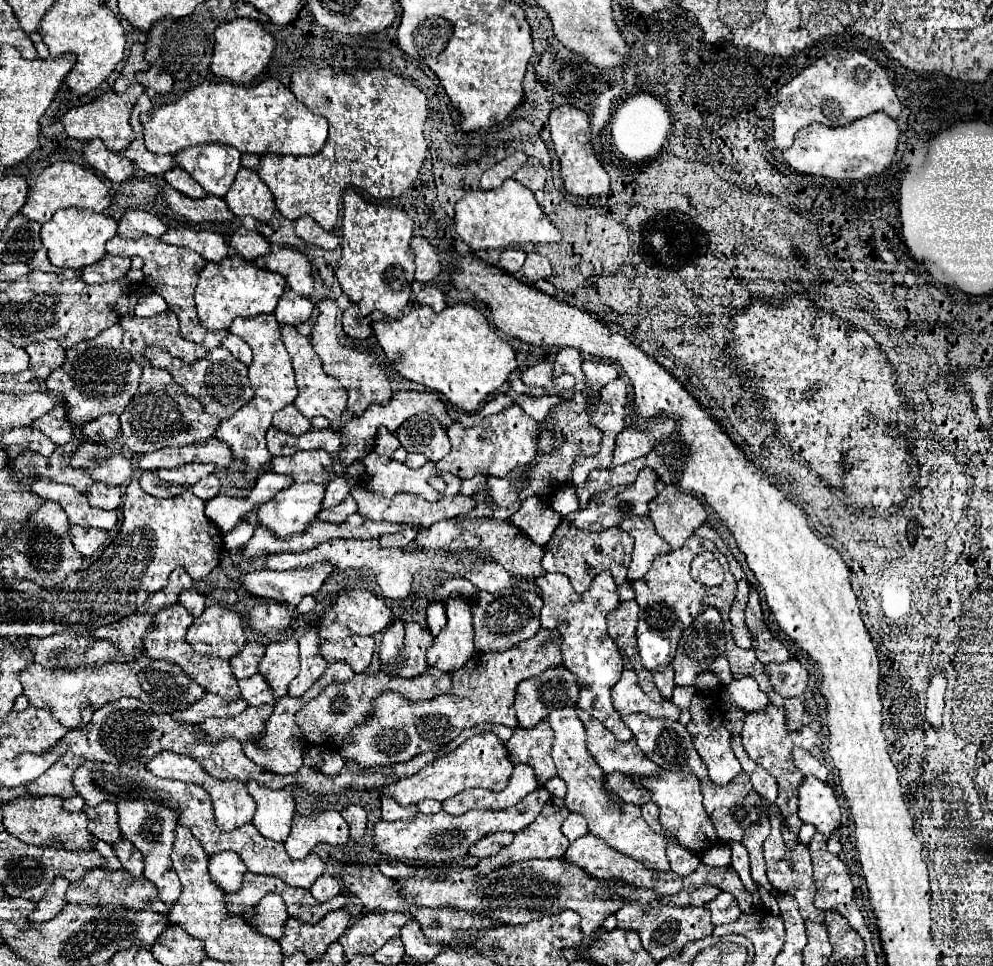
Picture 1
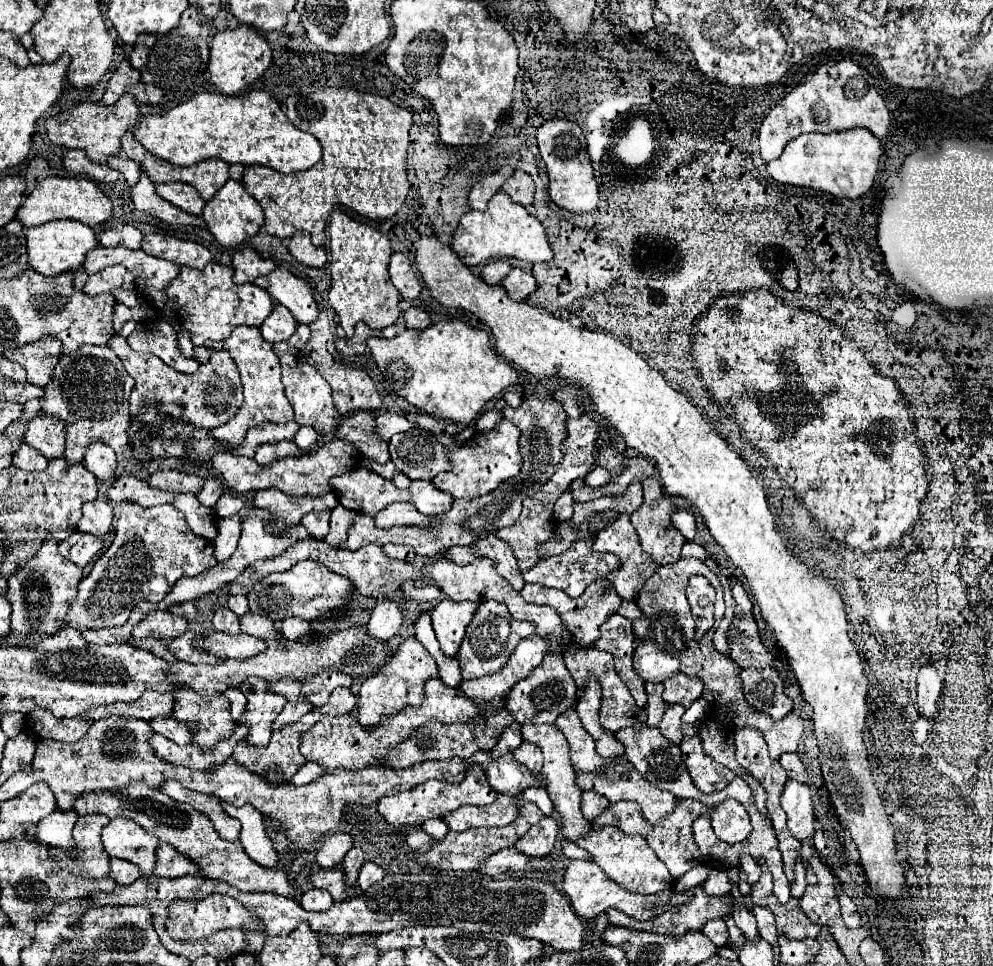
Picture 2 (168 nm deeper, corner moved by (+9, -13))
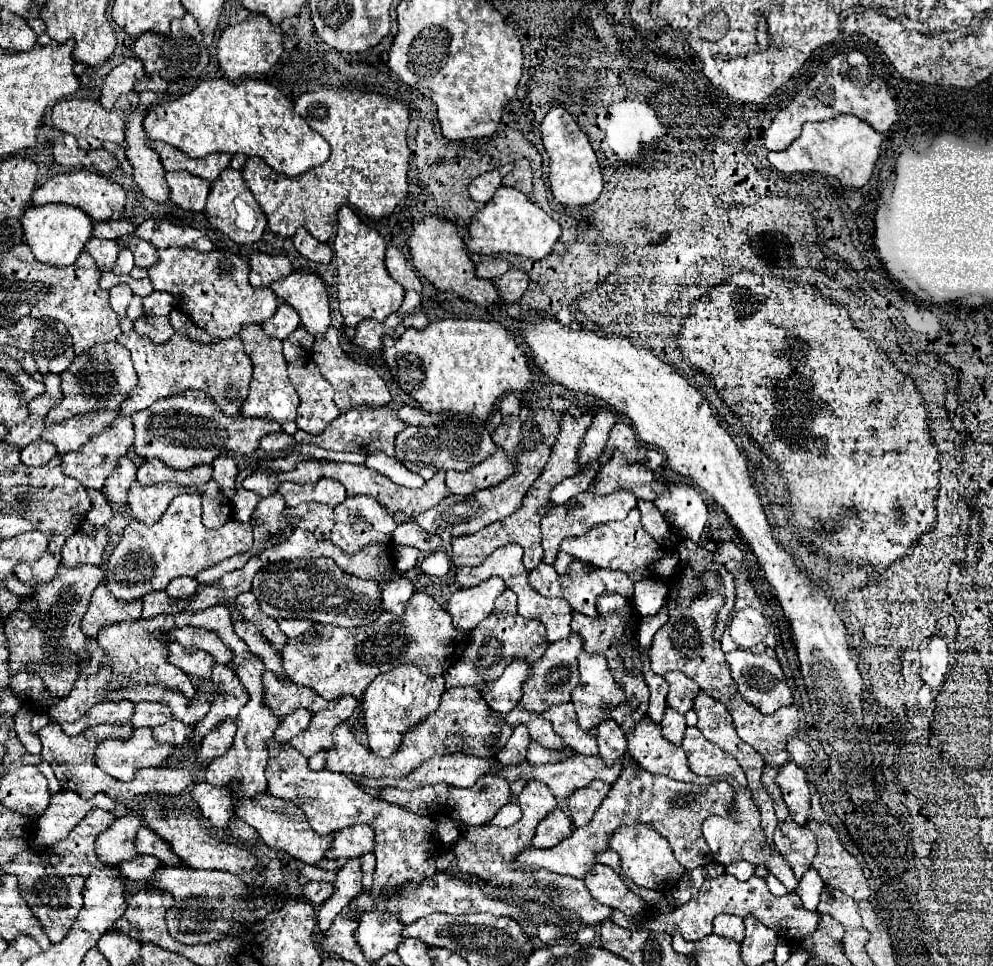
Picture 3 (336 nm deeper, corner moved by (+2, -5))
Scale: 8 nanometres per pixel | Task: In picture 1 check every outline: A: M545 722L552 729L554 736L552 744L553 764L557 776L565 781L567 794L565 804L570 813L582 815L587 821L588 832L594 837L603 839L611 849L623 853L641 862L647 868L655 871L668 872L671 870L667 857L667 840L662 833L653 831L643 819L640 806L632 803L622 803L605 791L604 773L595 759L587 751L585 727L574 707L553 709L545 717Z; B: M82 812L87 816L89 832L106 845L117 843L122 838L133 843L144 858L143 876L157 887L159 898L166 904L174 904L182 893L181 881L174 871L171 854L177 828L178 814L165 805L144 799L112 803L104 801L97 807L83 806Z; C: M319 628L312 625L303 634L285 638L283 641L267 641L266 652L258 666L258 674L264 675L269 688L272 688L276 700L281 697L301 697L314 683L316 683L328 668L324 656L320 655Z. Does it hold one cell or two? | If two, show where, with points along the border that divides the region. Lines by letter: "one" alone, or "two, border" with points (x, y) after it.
A: one
B: two, border (116, 804), (118, 829), (122, 837)
C: two, border (299, 635), (297, 638), (299, 667), (296, 675), (288, 684), (288, 694)

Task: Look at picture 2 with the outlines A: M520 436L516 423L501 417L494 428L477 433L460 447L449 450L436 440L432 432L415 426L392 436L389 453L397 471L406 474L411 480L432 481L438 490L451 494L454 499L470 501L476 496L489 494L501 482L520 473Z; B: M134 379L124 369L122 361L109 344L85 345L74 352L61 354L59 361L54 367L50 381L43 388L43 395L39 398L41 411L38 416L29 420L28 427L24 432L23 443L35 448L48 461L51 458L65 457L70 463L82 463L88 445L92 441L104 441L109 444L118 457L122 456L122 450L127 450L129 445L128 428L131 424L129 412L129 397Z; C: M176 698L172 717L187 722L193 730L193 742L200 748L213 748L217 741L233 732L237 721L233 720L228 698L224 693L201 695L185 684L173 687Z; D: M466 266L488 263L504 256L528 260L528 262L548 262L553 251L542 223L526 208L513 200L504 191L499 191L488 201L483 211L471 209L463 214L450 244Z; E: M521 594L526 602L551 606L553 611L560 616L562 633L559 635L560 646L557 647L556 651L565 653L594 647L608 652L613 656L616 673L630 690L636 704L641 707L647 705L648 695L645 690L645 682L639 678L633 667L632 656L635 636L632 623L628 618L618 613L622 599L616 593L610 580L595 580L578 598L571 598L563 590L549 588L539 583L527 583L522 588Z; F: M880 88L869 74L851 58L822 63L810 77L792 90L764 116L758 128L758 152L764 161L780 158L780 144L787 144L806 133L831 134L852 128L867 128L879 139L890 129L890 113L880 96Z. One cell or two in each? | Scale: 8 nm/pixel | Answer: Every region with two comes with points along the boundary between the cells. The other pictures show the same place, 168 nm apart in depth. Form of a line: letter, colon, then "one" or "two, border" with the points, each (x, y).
A: two, border (447, 449), (446, 457), (450, 467), (437, 473), (432, 480)
B: two, border (41, 411), (55, 415), (64, 424), (66, 434), (63, 456)
C: one
D: one
E: two, border (617, 613), (613, 614), (599, 628), (598, 636), (593, 646)
F: one

